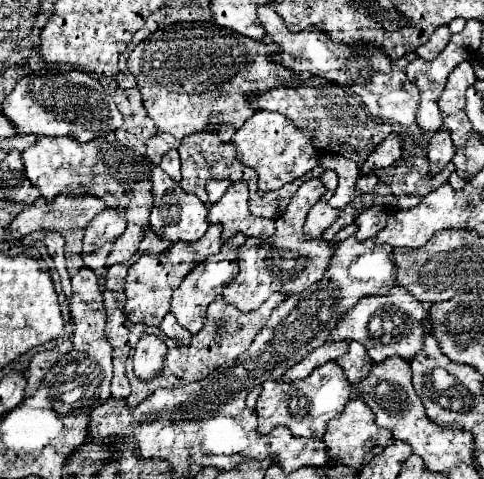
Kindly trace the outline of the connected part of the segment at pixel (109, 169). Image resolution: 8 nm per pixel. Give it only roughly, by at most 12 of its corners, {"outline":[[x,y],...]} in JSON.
{"outline":[[39,138],[23,152],[45,202],[89,188],[125,212],[107,266],[129,260],[153,206],[145,154],[105,160],[101,138]]}

